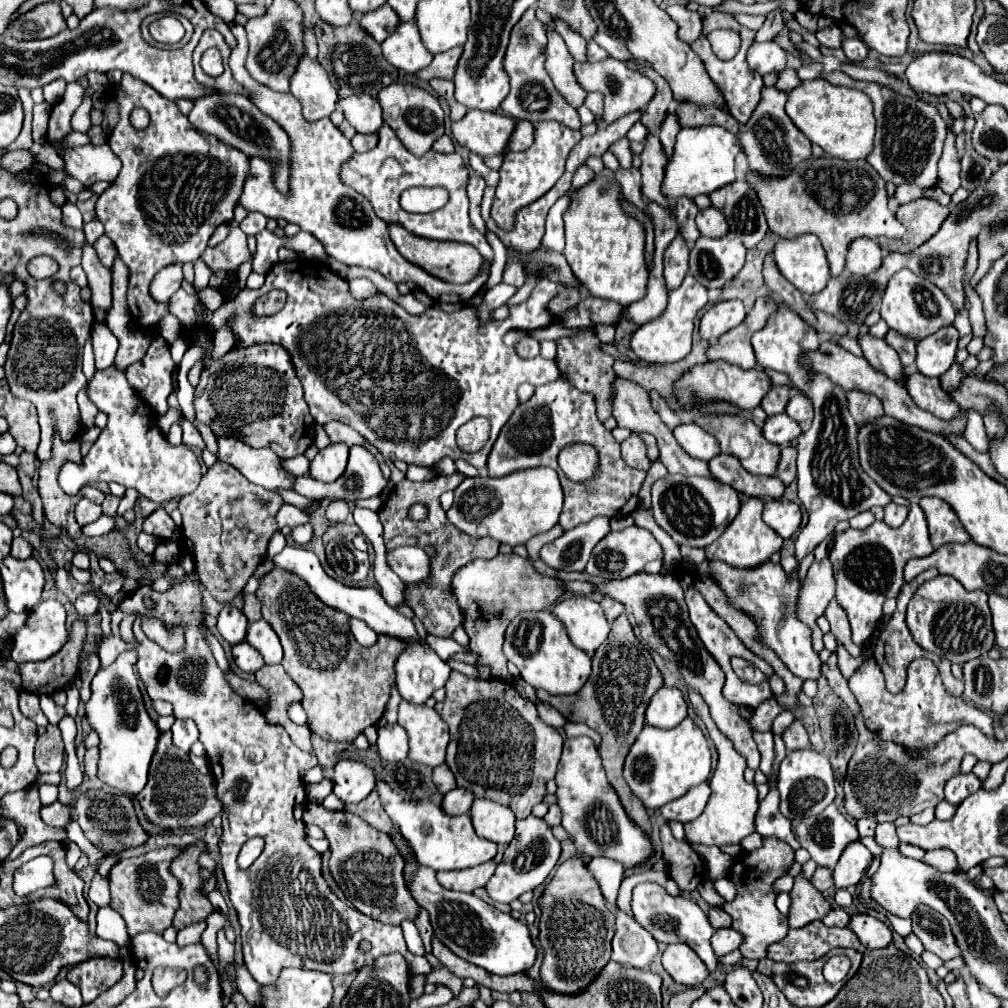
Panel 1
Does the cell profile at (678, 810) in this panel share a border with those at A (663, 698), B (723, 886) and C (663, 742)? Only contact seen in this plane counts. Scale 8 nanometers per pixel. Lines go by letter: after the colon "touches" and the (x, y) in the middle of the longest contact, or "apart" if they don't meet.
A: apart
B: apart
C: touches (684, 792)

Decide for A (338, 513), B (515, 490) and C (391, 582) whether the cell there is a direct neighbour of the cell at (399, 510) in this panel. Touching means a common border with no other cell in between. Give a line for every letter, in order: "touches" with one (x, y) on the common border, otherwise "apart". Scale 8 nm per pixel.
A: apart
B: touches (467, 533)
C: touches (404, 594)

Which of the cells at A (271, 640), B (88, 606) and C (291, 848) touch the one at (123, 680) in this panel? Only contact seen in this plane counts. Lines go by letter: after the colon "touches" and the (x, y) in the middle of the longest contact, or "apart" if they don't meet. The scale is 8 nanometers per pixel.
A: apart
B: apart
C: touches (135, 663)

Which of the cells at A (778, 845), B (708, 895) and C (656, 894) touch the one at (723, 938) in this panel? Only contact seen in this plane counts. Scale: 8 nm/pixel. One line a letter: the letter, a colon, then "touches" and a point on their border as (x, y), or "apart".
A: touches (740, 933)
B: apart
C: touches (712, 946)

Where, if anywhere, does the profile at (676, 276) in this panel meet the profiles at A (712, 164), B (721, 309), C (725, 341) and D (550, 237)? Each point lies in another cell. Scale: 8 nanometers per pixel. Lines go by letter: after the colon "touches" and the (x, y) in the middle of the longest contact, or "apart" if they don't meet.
A: apart
B: apart
C: apart
D: apart

